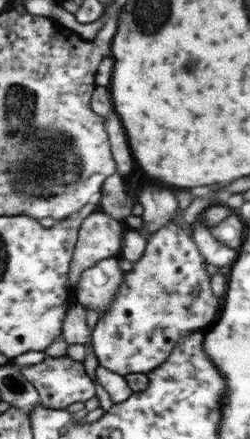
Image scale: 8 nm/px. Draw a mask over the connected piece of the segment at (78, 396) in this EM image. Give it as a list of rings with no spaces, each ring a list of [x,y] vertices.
[[[67,355],[47,357],[35,365],[23,366],[23,374],[33,382],[39,394],[40,404],[50,409],[66,409],[75,402],[87,402],[95,397],[95,383],[85,372],[83,362]]]

